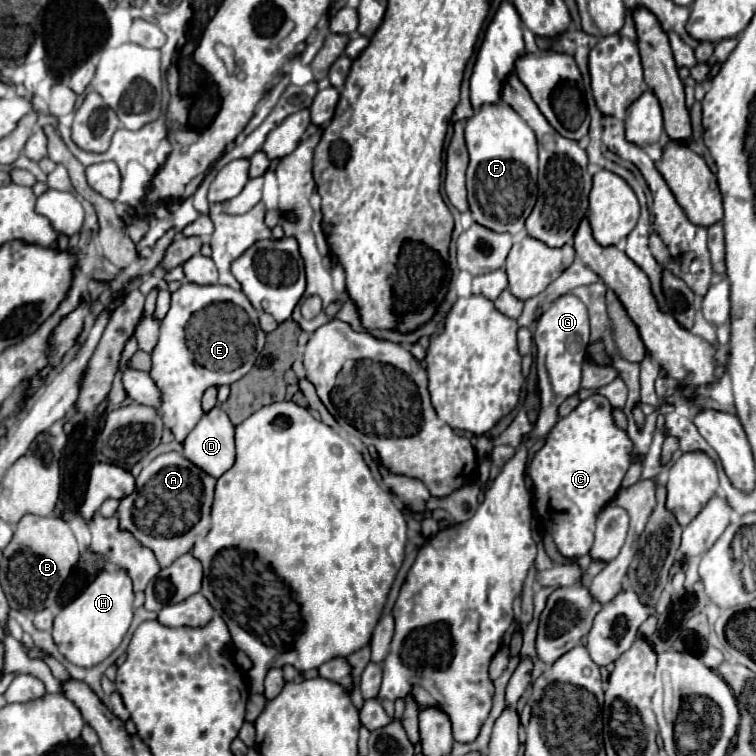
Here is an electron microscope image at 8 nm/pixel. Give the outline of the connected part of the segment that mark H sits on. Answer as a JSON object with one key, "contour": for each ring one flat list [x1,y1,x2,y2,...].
{"contour":[[122,569,100,571,96,581,90,583,76,601,66,605,56,615,52,637,58,651,78,667,94,667,104,659,108,659,112,651,122,643,132,623,132,613,134,613,132,601,134,601,134,591,130,585,130,577,126,577]]}

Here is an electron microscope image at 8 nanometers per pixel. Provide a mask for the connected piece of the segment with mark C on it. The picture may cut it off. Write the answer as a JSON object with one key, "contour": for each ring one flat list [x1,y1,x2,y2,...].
{"contour":[[592,395,582,401,568,417,562,417,556,427,550,431,544,447,534,455,530,463,530,479,534,483,534,511,542,521,542,529,550,531,558,551,564,557,582,557,590,551,594,543,594,523,598,513,616,497,622,477,630,467,632,441,626,431,614,425,610,417,610,403,602,395]]}

